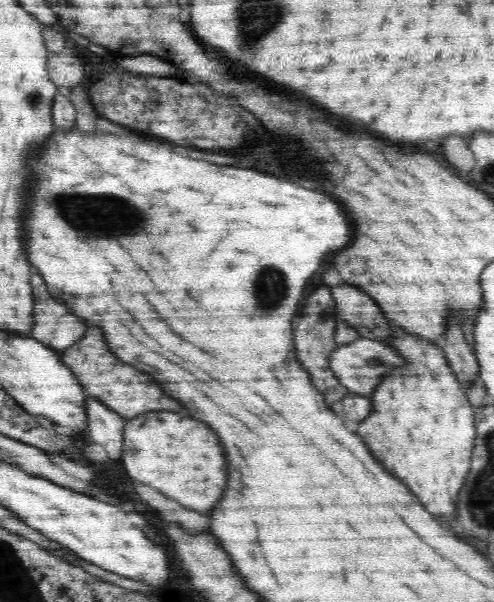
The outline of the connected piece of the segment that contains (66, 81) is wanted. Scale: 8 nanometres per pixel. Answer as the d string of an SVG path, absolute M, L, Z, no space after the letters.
M51 52L48 54L47 66L50 70L50 81L54 82L55 86L71 89L83 79L83 65L75 56Z

